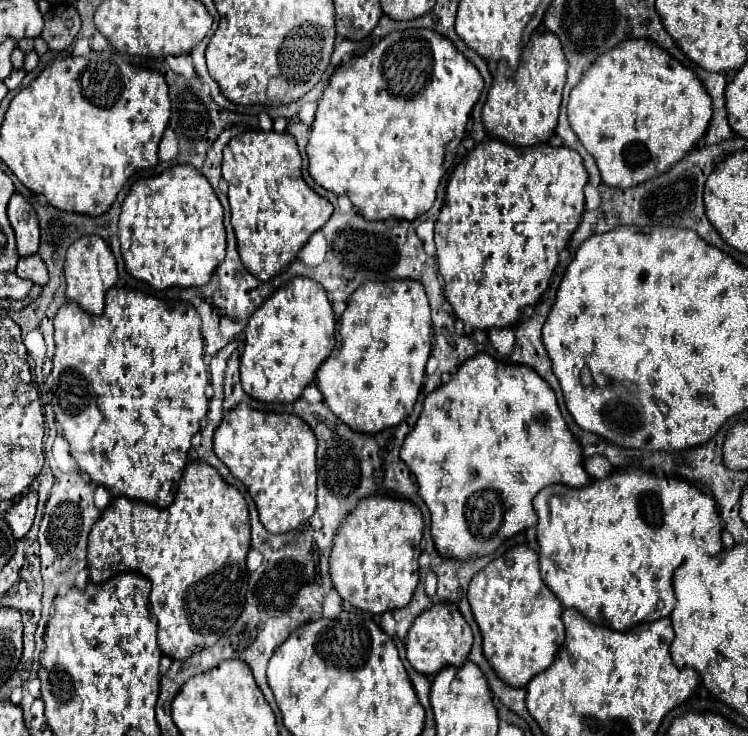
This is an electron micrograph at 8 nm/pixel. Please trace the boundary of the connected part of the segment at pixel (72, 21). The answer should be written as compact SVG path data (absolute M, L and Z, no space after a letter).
M66 7L58 13L50 11L44 15L44 21L46 27L40 37L48 43L52 51L68 49L80 31L80 15L74 7Z

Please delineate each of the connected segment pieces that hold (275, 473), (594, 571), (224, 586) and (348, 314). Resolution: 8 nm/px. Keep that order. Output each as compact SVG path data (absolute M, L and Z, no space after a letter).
M246 403L226 411L214 431L214 453L238 477L256 501L260 521L270 533L302 525L316 509L314 431L296 415L264 413Z
M622 469L622 471L614 471L604 479L594 479L590 481L586 487L582 489L574 489L574 487L566 487L566 485L550 485L546 489L542 489L536 497L534 497L534 509L538 513L538 553L540 553L540 573L544 583L552 589L552 593L560 599L562 607L576 607L584 617L588 617L592 623L596 625L604 625L608 629L614 631L626 631L642 621L656 621L660 617L668 617L674 609L674 587L672 587L672 571L684 561L688 551L700 549L706 551L708 555L714 555L722 549L722 521L718 517L718 509L714 505L714 497L710 497L708 493L704 493L700 487L696 487L694 483L686 481L686 479L678 479L678 477L656 477L644 469Z
M188 461L174 503L166 509L114 497L102 511L88 535L88 571L92 583L134 571L152 581L151 610L158 624L158 647L172 659L186 659L206 647L212 647L240 617L248 589L246 555L250 551L250 515L240 491L226 483L218 471L204 461Z
M396 279L360 285L340 315L336 349L316 371L316 385L332 413L362 433L378 433L404 421L424 383L424 367L432 351L430 335L432 309L422 283Z

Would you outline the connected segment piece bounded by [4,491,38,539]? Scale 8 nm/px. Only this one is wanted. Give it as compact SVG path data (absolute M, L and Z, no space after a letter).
M30 491L6 511L4 519L10 525L16 539L22 539L28 533L28 529L32 527L32 521L36 515L36 501L38 501L38 495Z

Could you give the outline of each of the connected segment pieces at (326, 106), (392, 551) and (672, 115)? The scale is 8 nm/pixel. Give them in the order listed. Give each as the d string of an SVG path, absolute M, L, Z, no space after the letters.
M406 29L406 31L394 31L394 33L386 35L384 39L380 39L378 45L368 49L364 55L354 57L346 65L340 65L334 71L334 75L330 77L328 89L318 99L316 119L310 127L310 141L306 147L308 149L306 153L310 159L308 171L310 171L312 179L336 195L348 195L352 205L358 207L358 213L366 221L384 221L388 217L394 217L394 219L422 217L432 207L434 197L436 197L436 187L454 161L454 151L460 145L460 141L464 139L468 115L470 115L474 103L478 101L482 87L484 87L484 81L482 81L478 69L474 69L474 65L470 65L470 61L466 61L466 57L462 57L462 53L458 53L458 49L454 49L454 45L450 41L446 41L446 37L442 37L440 33L434 33L432 29Z
M372 495L358 501L358 505L348 513L344 525L338 529L334 547L330 553L330 575L334 581L334 589L340 593L344 601L350 605L370 611L374 615L402 609L410 603L414 589L418 585L418 557L420 557L420 541L422 541L422 513L412 501L396 501L392 497Z
M626 39L602 53L572 89L568 101L568 121L586 151L596 159L602 181L610 187L640 185L682 161L704 135L710 117L710 95L702 89L702 81L698 81L698 77L668 51L648 39Z

